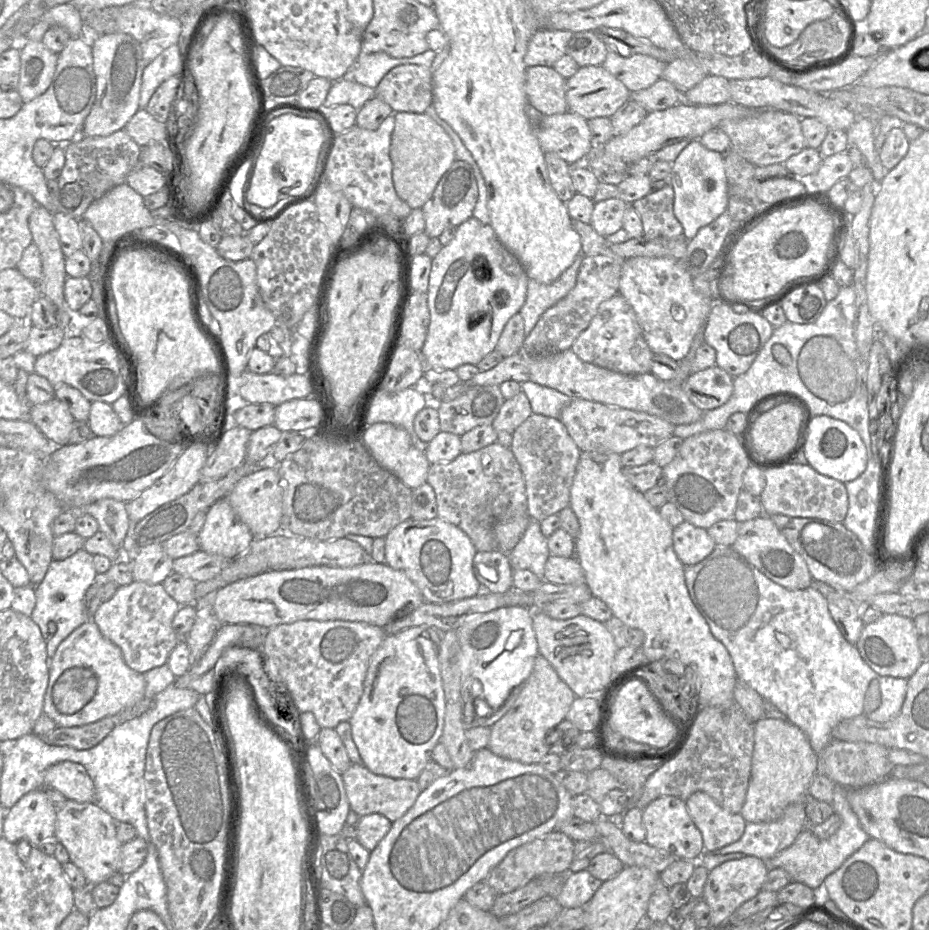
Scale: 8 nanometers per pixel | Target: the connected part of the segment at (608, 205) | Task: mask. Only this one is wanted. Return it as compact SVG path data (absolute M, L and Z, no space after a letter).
M609 198L596 202L590 225L601 236L609 236L623 226L623 215L628 204L619 198Z

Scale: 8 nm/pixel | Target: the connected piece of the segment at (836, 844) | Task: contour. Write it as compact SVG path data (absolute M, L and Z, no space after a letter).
M834 789L831 805L834 813L840 817L841 825L831 837L819 839L809 829L804 829L791 846L779 852L769 861L765 861L767 866L784 869L789 874L791 882L800 882L812 889L817 888L828 875L839 869L846 859L870 839L870 836L862 829L849 802L840 800L840 789Z

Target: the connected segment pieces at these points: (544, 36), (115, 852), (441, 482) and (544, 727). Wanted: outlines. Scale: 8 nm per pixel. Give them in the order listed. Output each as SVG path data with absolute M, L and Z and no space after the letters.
M538 30L531 37L524 62L527 67L553 65L564 55L574 35L569 30Z
M67 800L56 813L54 840L66 848L70 861L82 871L90 886L107 881L120 871L122 843L117 838L117 822L96 802Z
M498 441L471 453L461 453L448 463L430 464L426 482L433 488L437 503L437 517L460 528L472 541L479 552L492 552L498 550L498 544L494 537L493 527L499 516L504 515L528 515L528 503L526 497L525 481L520 466L510 448L502 446Z
M540 654L533 670L508 712L490 727L491 736L487 748L495 755L521 762L538 764L547 755L547 733L566 719L576 696L557 675L551 664Z

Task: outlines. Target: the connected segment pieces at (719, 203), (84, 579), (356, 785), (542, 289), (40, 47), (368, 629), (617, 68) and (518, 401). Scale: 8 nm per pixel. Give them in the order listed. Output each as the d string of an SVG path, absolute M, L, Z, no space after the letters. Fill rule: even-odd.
M692 140L673 162L671 185L674 189L674 215L681 223L687 240L727 211L728 183L724 154L706 148L699 140Z
M81 549L66 559L53 560L42 582L35 586L36 604L30 617L38 625L41 635L46 641L46 651L49 659L55 655L60 643L75 629L87 620L92 620L86 610L85 594L96 576L93 555ZM57 593L61 593L64 596L63 600L59 602L53 600L53 596ZM50 621L54 621L57 624L57 631L53 635L48 631L48 623Z
M351 764L342 774L350 809L360 817L378 813L392 823L401 818L415 803L421 793L417 780L393 779L376 775L362 764Z
M579 253L571 266L550 284L528 280L526 299L519 312L524 320L525 338L533 330L541 315L573 289L584 256Z
M23 40L18 44L21 50L20 77L17 91L24 103L42 95L52 82L58 54L50 51L41 41Z
M303 620L297 621L292 624L281 624L276 627L270 628L269 633L261 647L261 653L264 659L264 670L269 679L276 683L282 683L290 692L293 702L300 713L311 712L321 728L336 728L336 726L343 721L349 721L353 712L355 711L358 702L363 694L363 683L366 676L369 660L373 653L380 646L384 638L387 636L384 629L379 626L362 623L350 622L343 620L331 621L316 621L316 620Z
M609 51L602 66L632 93L646 89L658 81L667 64L643 54L621 56Z
M521 391L513 398L504 401L491 425L497 433L500 431L513 433L531 414L530 402L526 394Z

